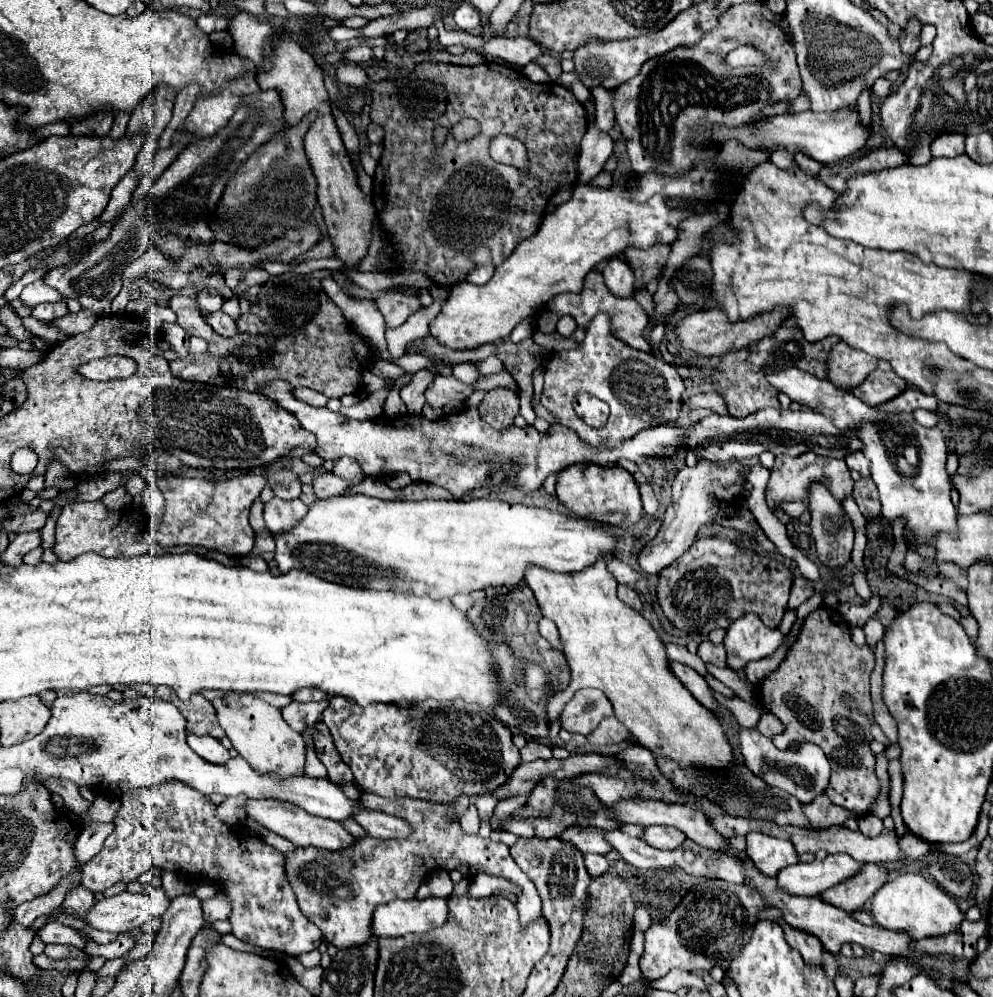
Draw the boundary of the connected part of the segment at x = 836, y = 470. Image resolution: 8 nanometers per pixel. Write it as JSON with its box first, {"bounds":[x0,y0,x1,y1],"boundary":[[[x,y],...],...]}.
{"bounds":[765,452,853,512],"boundary":[[[807,452],[805,456],[777,456],[775,458],[775,466],[771,468],[771,476],[767,482],[767,490],[765,490],[765,500],[767,506],[771,508],[771,512],[775,512],[779,508],[781,502],[793,502],[793,500],[807,500],[809,496],[809,486],[813,482],[823,482],[829,486],[829,490],[833,492],[833,496],[843,502],[845,496],[851,494],[853,490],[853,480],[849,476],[849,468],[845,464],[845,460],[829,460],[825,456],[817,456],[813,452]]]}

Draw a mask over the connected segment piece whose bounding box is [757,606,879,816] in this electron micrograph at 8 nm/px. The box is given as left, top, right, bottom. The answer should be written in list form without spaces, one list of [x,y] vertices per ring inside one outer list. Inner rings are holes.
[[[821,606],[803,622],[799,638],[793,644],[787,660],[757,684],[757,700],[761,708],[777,716],[793,740],[821,746],[827,760],[833,762],[829,788],[835,790],[835,796],[829,796],[829,800],[859,816],[869,812],[879,794],[879,782],[875,776],[875,756],[869,750],[869,720],[859,712],[849,712],[841,704],[841,694],[851,694],[869,714],[869,674],[873,666],[873,648],[867,644],[857,646],[851,640],[851,626],[837,612],[837,608]]]

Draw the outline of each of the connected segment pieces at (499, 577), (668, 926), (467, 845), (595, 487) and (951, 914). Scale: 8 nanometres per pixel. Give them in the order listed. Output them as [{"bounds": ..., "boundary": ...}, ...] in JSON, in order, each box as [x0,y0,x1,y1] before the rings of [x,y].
[{"bounds":[273,494,615,598],"boundary":[[[343,494],[315,500],[309,506],[309,512],[291,530],[277,532],[273,538],[275,562],[281,574],[289,572],[291,568],[299,568],[345,586],[413,592],[419,596],[431,594],[437,598],[453,598],[459,592],[469,594],[487,586],[515,586],[523,580],[527,564],[537,564],[555,572],[577,572],[585,566],[591,566],[599,556],[607,556],[615,550],[615,540],[601,526],[595,526],[587,520],[569,518],[545,508],[487,498],[451,502],[401,502],[369,498],[363,494]]]},{"bounds":[641,880,767,980],"boundary":[[[709,880],[709,888],[697,888],[689,890],[683,900],[669,912],[663,912],[659,918],[653,920],[653,924],[645,932],[645,950],[641,956],[641,972],[647,980],[663,978],[669,970],[681,968],[687,972],[711,972],[715,966],[729,970],[731,960],[737,958],[743,950],[743,946],[751,940],[755,924],[759,922],[759,912],[767,908],[765,898],[757,888],[751,888],[749,884],[731,884],[725,880]]]},{"bounds":[285,793,541,948],"boundary":[[[362,793],[360,798],[365,808],[381,810],[391,816],[403,818],[411,826],[409,838],[401,840],[377,840],[371,836],[357,838],[353,846],[329,852],[317,848],[297,848],[285,854],[285,878],[293,888],[301,912],[323,932],[323,938],[337,948],[363,946],[369,940],[369,924],[373,908],[395,898],[415,898],[417,888],[437,868],[459,870],[465,878],[473,878],[479,872],[501,876],[521,888],[517,896],[517,908],[521,924],[529,924],[541,914],[541,898],[535,884],[517,868],[509,856],[509,848],[491,838],[471,836],[461,830],[459,820],[449,820],[449,810],[461,816],[469,808],[469,796],[459,796],[449,804],[435,804],[421,798],[383,798],[379,794]]]},{"bounds":[557,464,643,528],"boundary":[[[579,464],[573,468],[565,468],[559,472],[557,478],[557,498],[569,510],[579,516],[593,518],[603,524],[631,528],[643,520],[643,504],[639,498],[639,486],[635,484],[633,476],[619,466],[593,466],[593,464]]]},{"bounds":[871,874,963,940],"boundary":[[[897,874],[891,882],[885,882],[875,896],[871,898],[871,916],[875,922],[889,930],[905,930],[909,936],[917,936],[917,940],[925,936],[939,936],[947,932],[957,932],[963,920],[961,910],[957,908],[955,900],[947,896],[947,892],[925,880],[921,874]]]}]

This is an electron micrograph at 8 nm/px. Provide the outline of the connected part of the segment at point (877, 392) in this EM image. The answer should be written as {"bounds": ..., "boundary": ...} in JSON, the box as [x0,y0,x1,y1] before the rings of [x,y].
{"bounds":[849,370,907,406],"boundary":[[[875,370],[871,372],[863,384],[849,388],[849,392],[853,396],[857,396],[859,400],[863,400],[869,406],[877,406],[883,404],[885,400],[891,400],[893,396],[901,394],[901,390],[907,388],[907,382],[903,378],[899,378],[893,370],[883,372],[883,370]]]}

